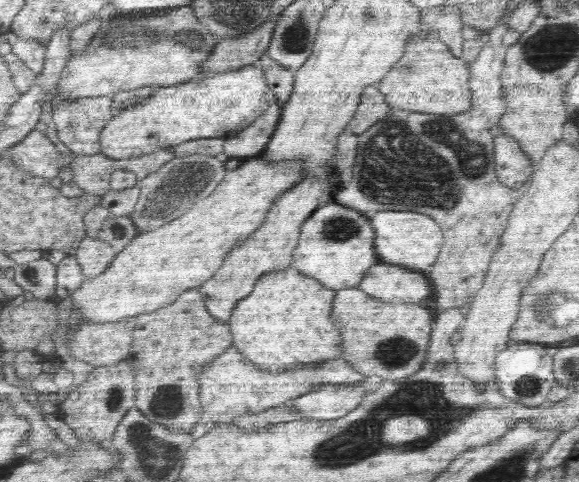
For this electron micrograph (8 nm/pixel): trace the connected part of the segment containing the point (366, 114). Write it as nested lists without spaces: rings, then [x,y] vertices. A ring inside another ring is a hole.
[[[376,86],[366,87],[366,91],[362,93],[360,107],[357,107],[352,121],[348,123],[347,130],[356,135],[368,131],[374,123],[378,123],[390,115],[390,107],[388,107],[387,101],[384,101],[384,95],[378,93],[378,89],[374,89],[374,87]]]

